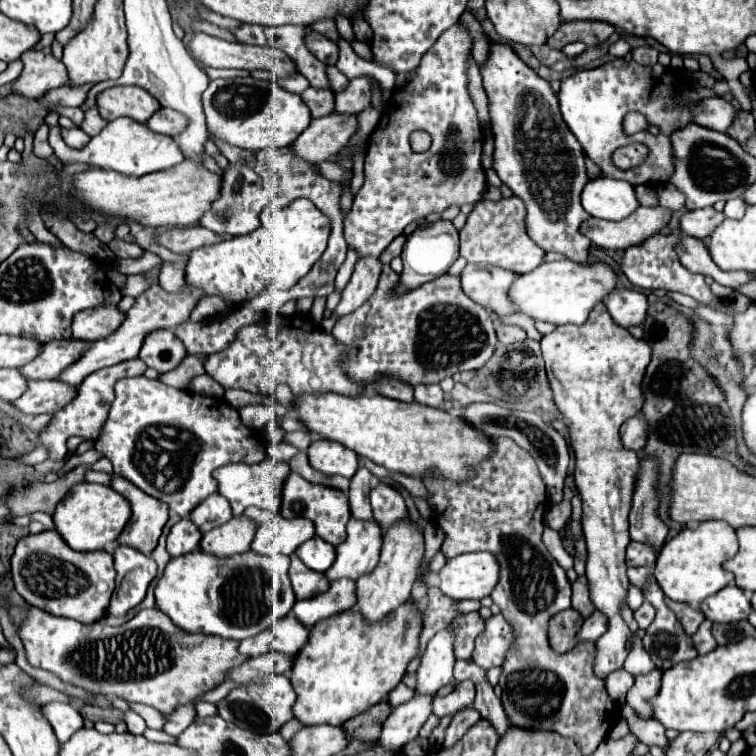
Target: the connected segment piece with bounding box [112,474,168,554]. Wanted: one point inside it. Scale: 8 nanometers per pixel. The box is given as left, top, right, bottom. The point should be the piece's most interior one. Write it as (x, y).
(149, 516)

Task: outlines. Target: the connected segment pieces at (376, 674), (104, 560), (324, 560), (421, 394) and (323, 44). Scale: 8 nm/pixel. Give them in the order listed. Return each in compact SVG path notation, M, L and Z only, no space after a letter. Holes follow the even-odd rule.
M408 600L404 608L398 608L384 620L384 624L360 624L360 616L356 610L348 610L344 616L334 616L316 624L310 630L308 644L296 654L290 670L290 682L296 690L296 704L292 708L294 720L304 726L342 726L346 720L356 718L368 708L386 700L386 696L400 684L408 662L416 656L418 650L418 634L422 628L422 620L418 616L418 608Z
M56 530L22 538L16 544L10 572L16 592L30 606L46 610L54 616L78 620L80 624L94 624L106 614L116 578L114 560L106 550L76 552L58 536ZM100 584L104 584L102 590L98 590Z
M314 536L296 550L296 556L300 556L300 560L308 568L312 568L316 572L326 572L336 560L336 548L324 540L320 540L318 536Z
M432 384L432 386L422 386L420 388L414 388L414 400L422 406L432 406L432 408L440 408L442 402L444 402L444 396L442 396L442 388L438 384Z
M310 32L308 34L308 50L324 64L336 64L338 62L338 44L324 38L322 34L316 34L316 32Z

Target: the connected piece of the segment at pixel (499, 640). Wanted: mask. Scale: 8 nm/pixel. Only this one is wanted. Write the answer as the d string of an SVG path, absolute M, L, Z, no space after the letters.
M498 614L490 616L486 620L484 632L476 638L476 648L472 652L472 660L482 670L500 666L504 662L504 652L508 650L510 642L512 642L512 626Z

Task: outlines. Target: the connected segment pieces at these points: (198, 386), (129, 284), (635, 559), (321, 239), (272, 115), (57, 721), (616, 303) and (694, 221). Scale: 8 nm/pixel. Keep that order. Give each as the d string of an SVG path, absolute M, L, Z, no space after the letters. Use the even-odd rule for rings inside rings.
M202 374L202 376L196 376L190 384L190 390L192 392L198 392L198 394L206 394L206 396L212 396L212 398L222 398L224 396L224 388L220 384L216 384L208 374Z
M140 274L128 276L124 282L124 288L122 288L122 294L136 298L140 292L144 292L144 288L148 288L148 280L144 280L144 276L140 276Z
M640 542L628 544L626 566L644 566L644 564L652 564L654 560L656 560L656 552L652 552L648 544L640 544Z
M296 198L282 210L266 210L260 218L262 224L256 232L192 252L186 266L186 284L202 290L204 296L220 296L230 306L240 306L256 298L264 288L290 290L300 276L306 276L308 268L326 250L328 218L306 198Z
M230 78L230 80L212 80L202 96L202 106L206 114L208 132L230 146L244 150L264 150L264 148L284 148L292 144L310 124L310 110L298 94L290 94L280 88L276 82L248 78ZM234 96L246 96L248 108L236 110L230 106Z
M62 702L44 704L42 714L54 728L54 734L60 744L66 742L78 728L82 728L82 716L70 704L62 704Z
M616 290L604 298L604 304L616 324L628 328L632 324L642 324L646 316L646 294L638 290Z
M702 208L702 210L684 212L680 216L680 228L688 236L704 240L708 232L712 232L712 228L716 228L716 224L720 224L722 220L724 220L722 212L716 212L714 208Z

